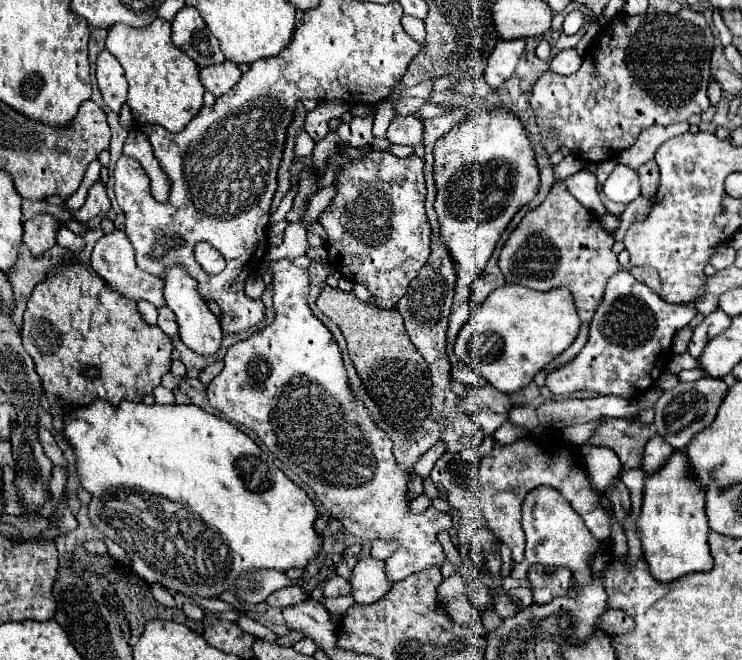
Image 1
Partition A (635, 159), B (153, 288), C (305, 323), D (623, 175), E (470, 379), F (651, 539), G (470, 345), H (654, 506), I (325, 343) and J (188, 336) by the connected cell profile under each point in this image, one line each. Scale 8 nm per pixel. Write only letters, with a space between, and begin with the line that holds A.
A
B
C I
D
E
F H
G
J

